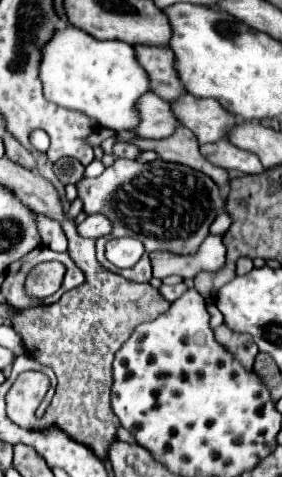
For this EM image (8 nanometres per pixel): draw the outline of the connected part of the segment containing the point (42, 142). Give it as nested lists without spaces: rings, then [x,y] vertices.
[[[33,130],[33,132],[31,132],[31,140],[35,142],[35,148],[37,148],[39,152],[47,152],[47,148],[49,148],[49,136],[47,136],[47,132],[43,132],[43,130]]]

